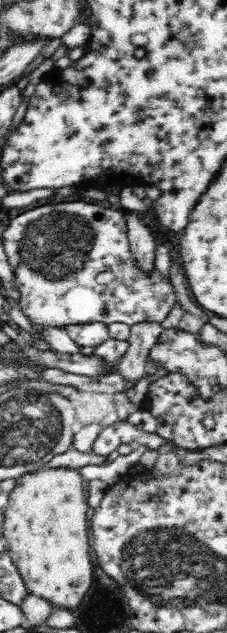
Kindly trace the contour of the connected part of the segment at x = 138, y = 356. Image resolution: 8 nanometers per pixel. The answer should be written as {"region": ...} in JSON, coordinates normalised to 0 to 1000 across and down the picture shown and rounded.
{"region":[[[630,507],[573,515],[564,551],[533,564],[511,586],[555,600],[559,615],[581,615],[599,603],[648,592],[639,573],[661,550],[714,521],[705,509]]]}

